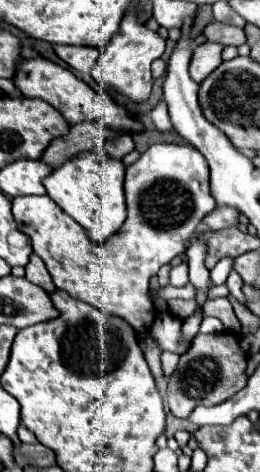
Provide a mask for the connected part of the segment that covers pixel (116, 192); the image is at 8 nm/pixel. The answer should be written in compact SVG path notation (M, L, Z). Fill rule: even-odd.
M90 151L80 153L76 159L58 167L42 181L42 185L46 187L48 197L76 223L80 223L96 243L106 243L126 219L124 169L126 167L122 161L112 157L106 157L106 161L102 161L96 151Z

